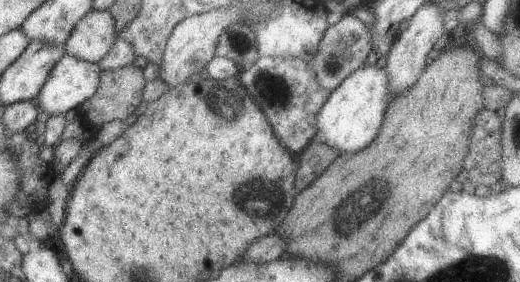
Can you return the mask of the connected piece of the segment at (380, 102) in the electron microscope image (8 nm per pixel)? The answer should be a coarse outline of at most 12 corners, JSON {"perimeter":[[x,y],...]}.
{"perimeter":[[359,66],[330,91],[316,137],[339,154],[375,139],[386,69]]}

